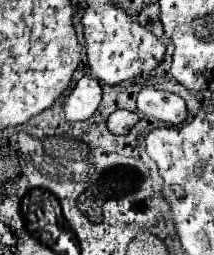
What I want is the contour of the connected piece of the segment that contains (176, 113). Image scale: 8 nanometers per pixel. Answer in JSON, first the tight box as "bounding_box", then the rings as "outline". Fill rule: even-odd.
{"bounding_box":[138,89,186,125],"outline":[[[142,89],[138,93],[138,111],[146,117],[158,119],[168,125],[178,125],[186,119],[184,101],[174,93],[156,89]]]}

